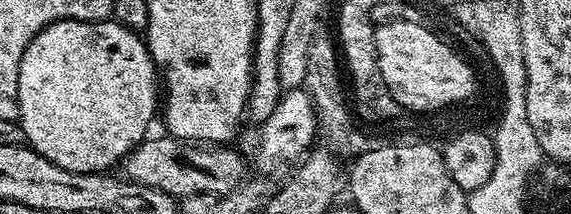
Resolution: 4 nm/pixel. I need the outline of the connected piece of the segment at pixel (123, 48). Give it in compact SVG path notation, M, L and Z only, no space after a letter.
M60 19L47 25L27 45L19 61L19 122L25 143L47 161L75 173L108 172L150 134L149 122L159 111L159 72L138 32L116 21L88 23Z

